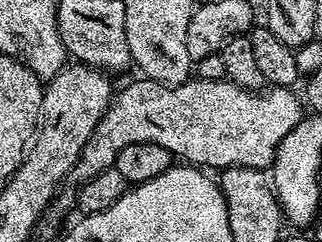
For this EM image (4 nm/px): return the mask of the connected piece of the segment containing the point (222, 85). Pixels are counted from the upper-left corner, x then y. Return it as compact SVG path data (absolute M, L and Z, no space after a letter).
M190 79L175 86L136 80L109 102L109 110L99 119L95 131L91 131L91 139L87 139L73 168L72 180L84 183L99 175L99 171L114 168L119 151L131 143L159 143L174 158L209 171L231 167L268 170L279 143L283 143L287 131L294 129L303 116L302 98L297 98L289 87L250 91L228 79Z

